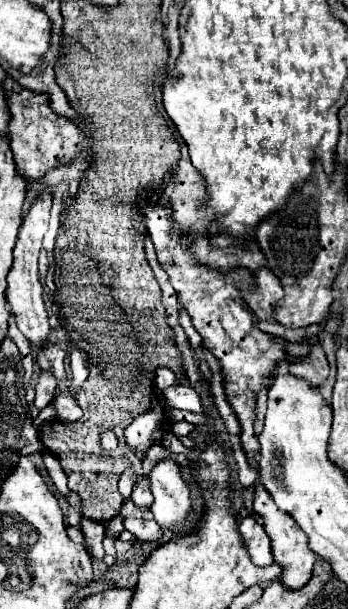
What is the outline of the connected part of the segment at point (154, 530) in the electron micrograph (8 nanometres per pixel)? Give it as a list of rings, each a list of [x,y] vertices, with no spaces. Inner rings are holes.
[[[124,517],[124,527],[136,535],[136,539],[140,543],[150,543],[150,547],[158,547],[160,545],[160,539],[162,539],[162,529],[158,527],[158,523],[154,521],[142,521],[142,519],[134,519],[134,517]]]

